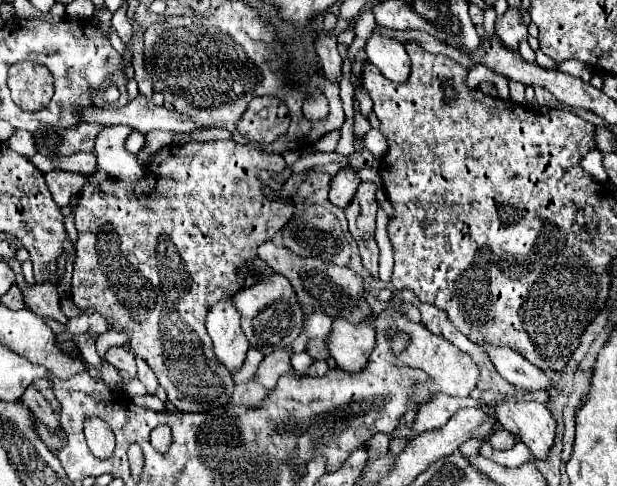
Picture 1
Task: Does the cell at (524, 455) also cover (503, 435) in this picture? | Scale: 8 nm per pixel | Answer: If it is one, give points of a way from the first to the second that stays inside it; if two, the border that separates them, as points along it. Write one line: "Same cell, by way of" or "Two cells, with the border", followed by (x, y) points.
Two cells, with the border (486, 441), (487, 445), (490, 446), (491, 449), (499, 451), (511, 448), (512, 446), (514, 446), (514, 444), (516, 444), (517, 441)

